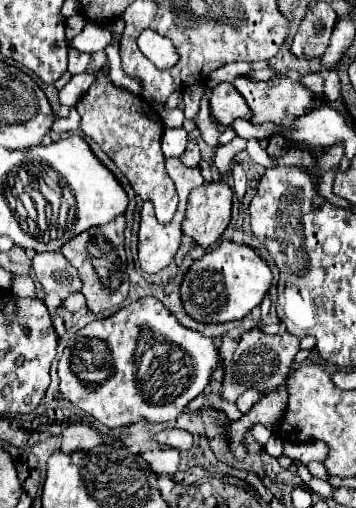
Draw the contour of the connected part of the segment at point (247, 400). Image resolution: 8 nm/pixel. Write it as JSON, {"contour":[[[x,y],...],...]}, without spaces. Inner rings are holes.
{"contour":[[[245,391],[245,393],[235,401],[235,405],[239,407],[241,413],[245,413],[245,411],[251,409],[251,405],[255,403],[255,399],[261,399],[261,397],[263,397],[261,391]]]}

